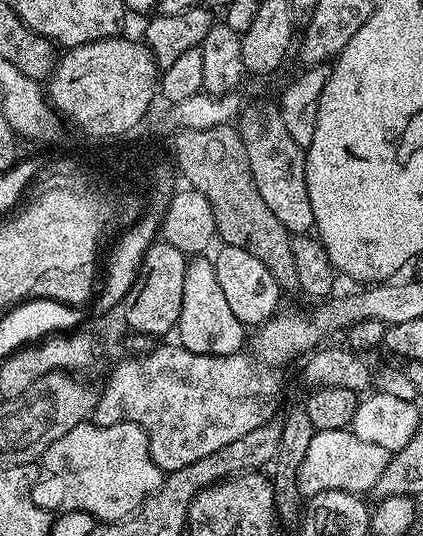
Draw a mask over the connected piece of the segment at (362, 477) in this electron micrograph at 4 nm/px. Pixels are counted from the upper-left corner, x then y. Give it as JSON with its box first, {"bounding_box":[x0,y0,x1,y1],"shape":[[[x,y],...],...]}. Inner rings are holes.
{"bounding_box":[296,428,390,498],"shape":[[[351,428],[317,431],[310,439],[310,447],[302,459],[302,467],[296,476],[296,488],[305,498],[335,489],[367,494],[386,471],[389,456],[390,450],[386,447],[378,447],[378,443],[366,443],[366,439],[358,439]]]}

